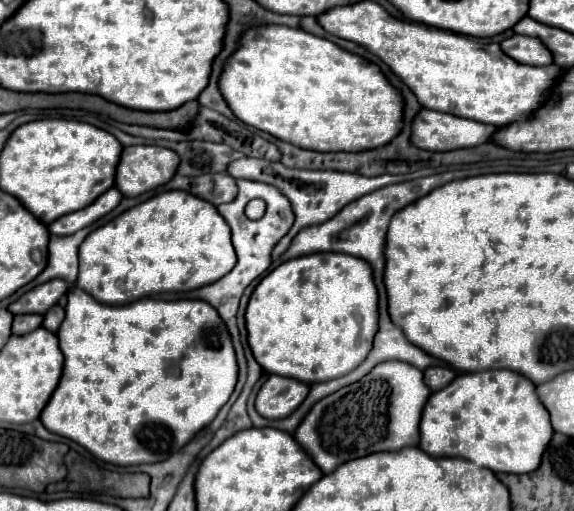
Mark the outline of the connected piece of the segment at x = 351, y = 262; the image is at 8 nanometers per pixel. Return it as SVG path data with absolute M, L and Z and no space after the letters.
M312 253L284 261L254 289L246 309L248 343L266 373L318 383L356 369L378 331L378 293L372 269L348 253Z

